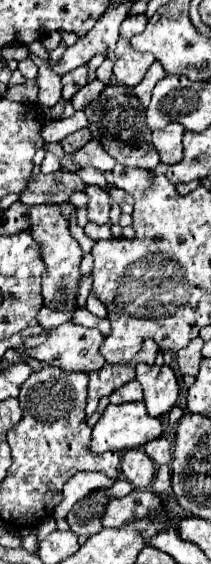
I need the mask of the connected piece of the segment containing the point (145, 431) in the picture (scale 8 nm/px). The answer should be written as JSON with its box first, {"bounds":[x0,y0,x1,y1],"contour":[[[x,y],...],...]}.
{"bounds":[90,402,162,454],"contour":[[[128,402],[114,406],[110,404],[96,426],[92,428],[92,438],[90,438],[90,452],[102,454],[102,452],[122,452],[130,448],[140,448],[150,440],[156,440],[162,436],[162,422],[160,418],[148,416],[144,402]]]}

